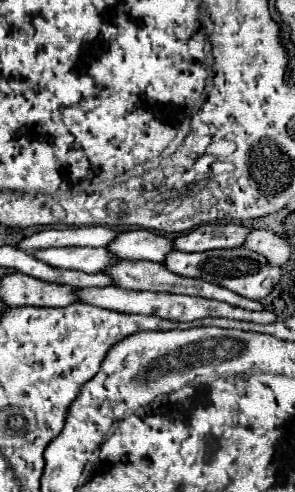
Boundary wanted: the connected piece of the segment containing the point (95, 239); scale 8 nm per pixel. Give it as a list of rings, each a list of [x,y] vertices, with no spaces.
[[[82,226],[82,228],[64,228],[64,230],[42,230],[28,238],[24,238],[18,248],[22,250],[38,250],[48,246],[106,246],[114,236],[116,230],[106,226]]]

